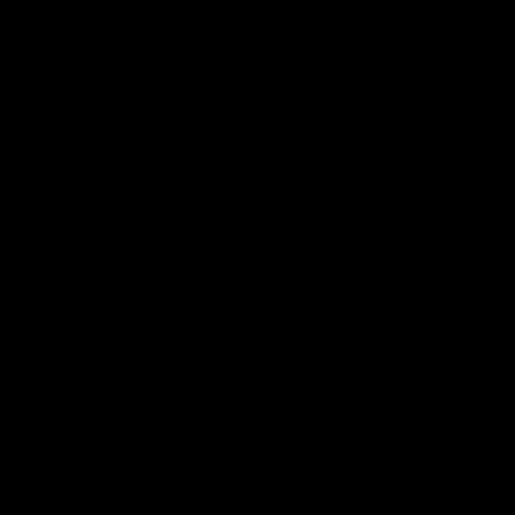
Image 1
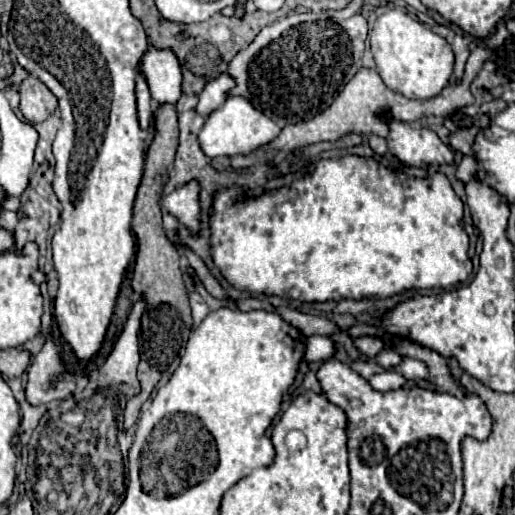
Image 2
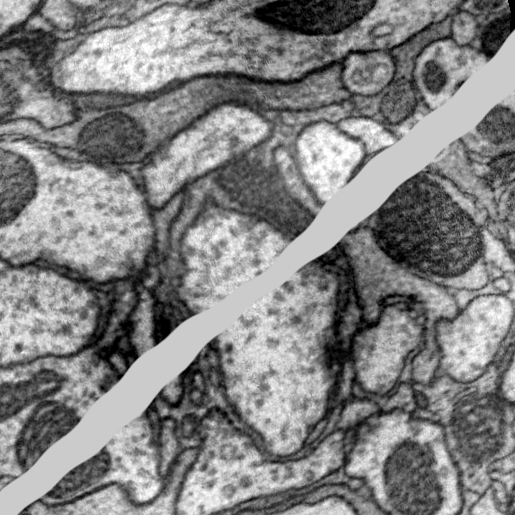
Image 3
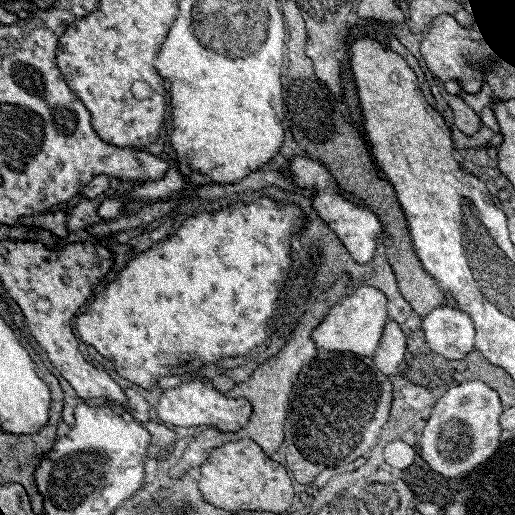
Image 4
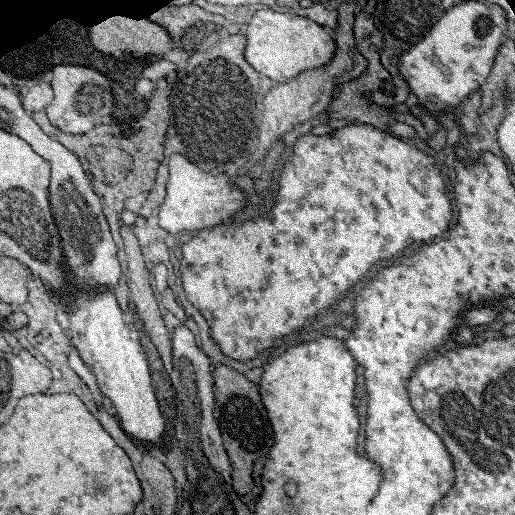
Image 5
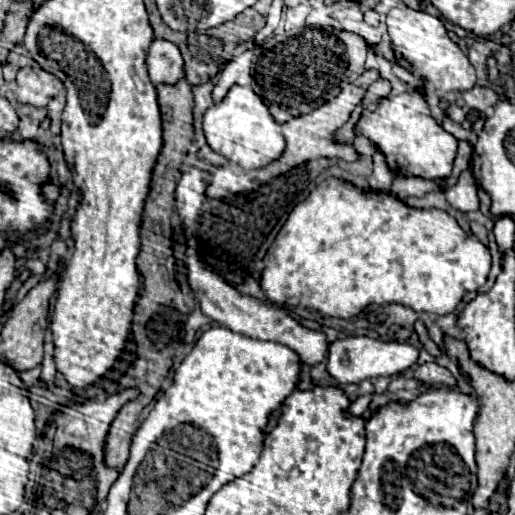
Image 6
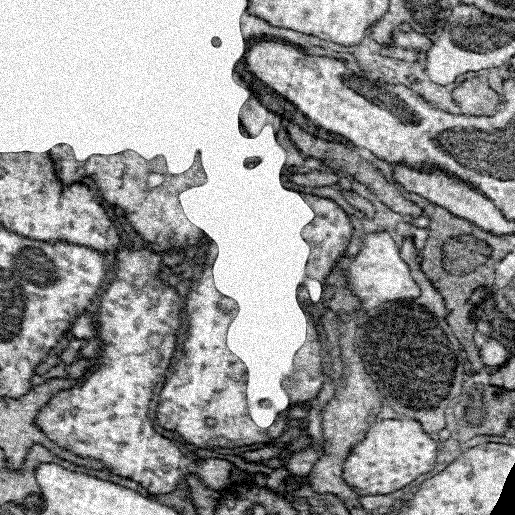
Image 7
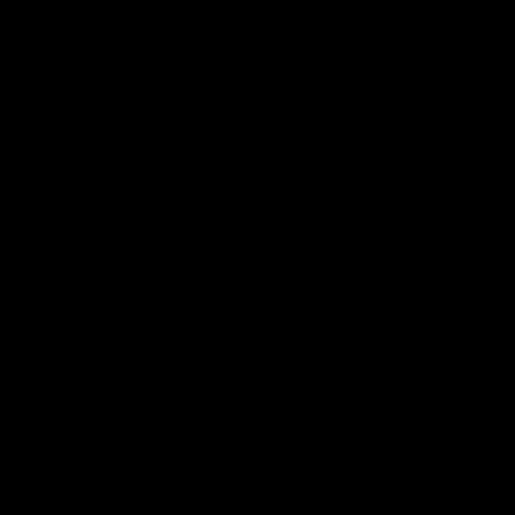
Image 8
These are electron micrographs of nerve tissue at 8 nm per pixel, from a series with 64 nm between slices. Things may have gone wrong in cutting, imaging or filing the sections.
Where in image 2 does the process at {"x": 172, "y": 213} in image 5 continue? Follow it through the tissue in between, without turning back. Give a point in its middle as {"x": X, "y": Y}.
{"x": 237, "y": 128}

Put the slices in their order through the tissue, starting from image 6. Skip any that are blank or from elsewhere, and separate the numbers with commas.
6, 3, 4, 2, 7, 5

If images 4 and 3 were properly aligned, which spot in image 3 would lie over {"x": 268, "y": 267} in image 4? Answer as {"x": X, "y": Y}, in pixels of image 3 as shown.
{"x": 254, "y": 229}

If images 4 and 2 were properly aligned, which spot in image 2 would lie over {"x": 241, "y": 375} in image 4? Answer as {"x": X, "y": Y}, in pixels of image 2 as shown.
{"x": 361, "y": 146}

